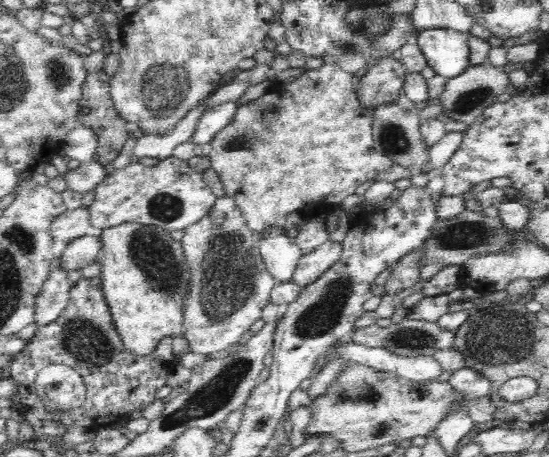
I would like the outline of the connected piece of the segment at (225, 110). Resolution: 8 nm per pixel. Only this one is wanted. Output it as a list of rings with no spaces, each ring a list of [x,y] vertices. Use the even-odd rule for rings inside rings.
[[[225,103],[225,105],[217,105],[213,109],[209,109],[201,119],[199,119],[197,127],[192,132],[191,141],[196,146],[210,143],[212,137],[223,127],[229,125],[236,109],[237,103]]]

